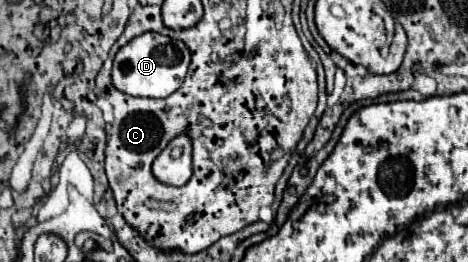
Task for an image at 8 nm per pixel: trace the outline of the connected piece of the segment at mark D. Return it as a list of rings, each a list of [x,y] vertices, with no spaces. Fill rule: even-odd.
[[[144,32],[118,50],[112,66],[112,82],[120,92],[130,96],[166,98],[182,86],[188,64],[190,50],[182,40],[174,40],[158,32]]]

